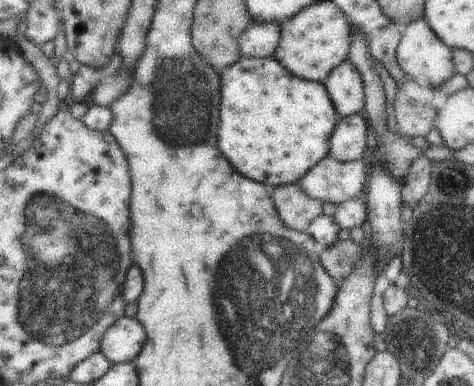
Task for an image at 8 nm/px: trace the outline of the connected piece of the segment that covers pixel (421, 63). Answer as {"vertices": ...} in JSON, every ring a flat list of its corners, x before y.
{"vertices":[[415,20,406,26,404,38,399,46,399,63,406,76,419,81,425,80,431,83,433,88,438,88,441,84,447,84,455,76,455,66,453,66,453,49,449,48,433,32,431,25,423,20]]}

